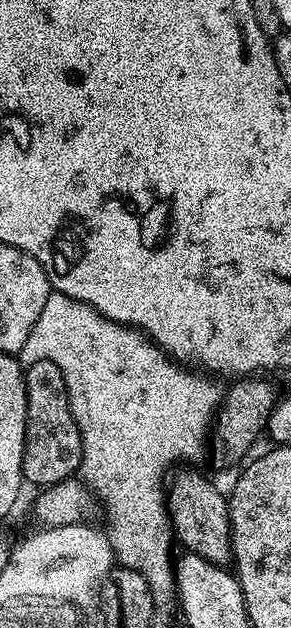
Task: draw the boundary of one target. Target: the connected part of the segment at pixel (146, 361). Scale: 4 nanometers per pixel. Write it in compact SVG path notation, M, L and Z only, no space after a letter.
M50 291L39 322L31 326L19 359L25 366L50 360L63 370L71 414L81 431L79 479L93 493L98 505L105 504L114 557L124 567L135 568L145 576L145 581L153 585L154 601L167 599L174 591L175 580L171 575L171 556L169 560L171 521L168 507L163 503L163 481L170 471L169 464L189 462L192 456L200 454L201 439L210 435L211 418L216 417L221 407L222 389L192 376L197 374L174 363L136 328L111 322L91 306L55 291Z

